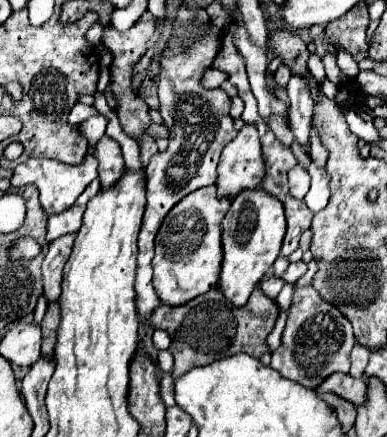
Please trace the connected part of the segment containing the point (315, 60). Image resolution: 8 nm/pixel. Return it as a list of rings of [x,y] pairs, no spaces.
[[[313,54],[313,56],[309,56],[309,72],[317,78],[317,82],[319,84],[323,84],[323,80],[325,80],[325,70],[323,70],[323,62],[321,62],[321,58],[317,56],[317,54]]]

